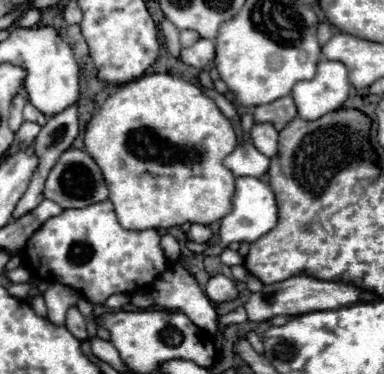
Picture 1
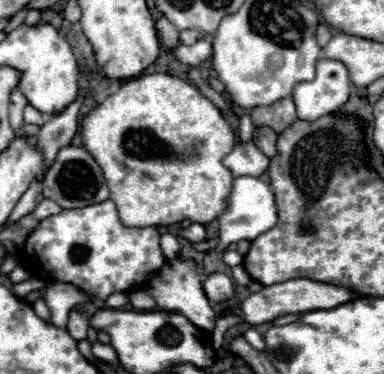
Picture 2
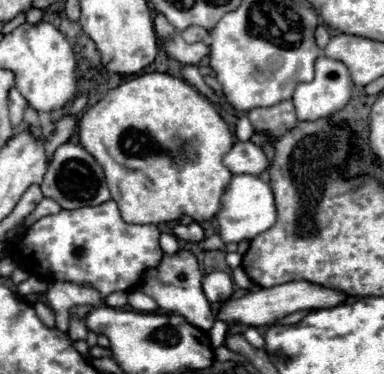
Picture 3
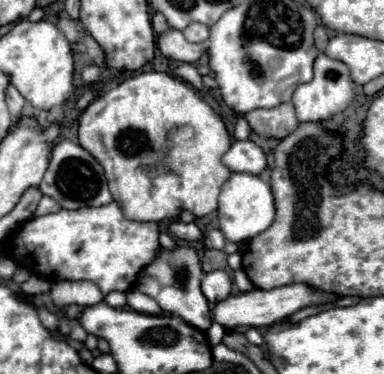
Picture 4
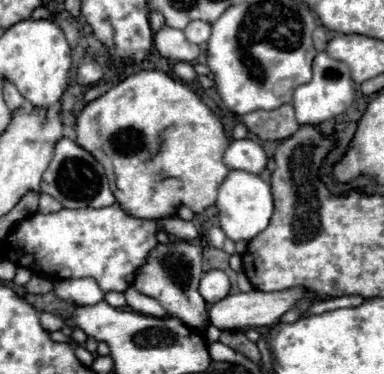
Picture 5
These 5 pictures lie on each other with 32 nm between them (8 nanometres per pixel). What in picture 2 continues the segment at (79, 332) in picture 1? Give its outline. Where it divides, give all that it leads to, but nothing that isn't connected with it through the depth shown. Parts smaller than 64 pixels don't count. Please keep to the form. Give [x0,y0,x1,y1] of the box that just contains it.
[68,310,88,340]

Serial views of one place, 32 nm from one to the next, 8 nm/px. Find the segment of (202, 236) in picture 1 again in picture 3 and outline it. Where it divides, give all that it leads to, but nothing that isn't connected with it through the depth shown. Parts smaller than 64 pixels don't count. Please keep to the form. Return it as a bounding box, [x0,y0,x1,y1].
[172,222,204,242]

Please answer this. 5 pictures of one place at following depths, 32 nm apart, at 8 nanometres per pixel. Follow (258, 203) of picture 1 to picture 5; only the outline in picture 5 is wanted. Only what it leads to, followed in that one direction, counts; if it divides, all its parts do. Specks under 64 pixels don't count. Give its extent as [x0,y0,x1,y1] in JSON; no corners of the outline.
[216,170,274,242]

